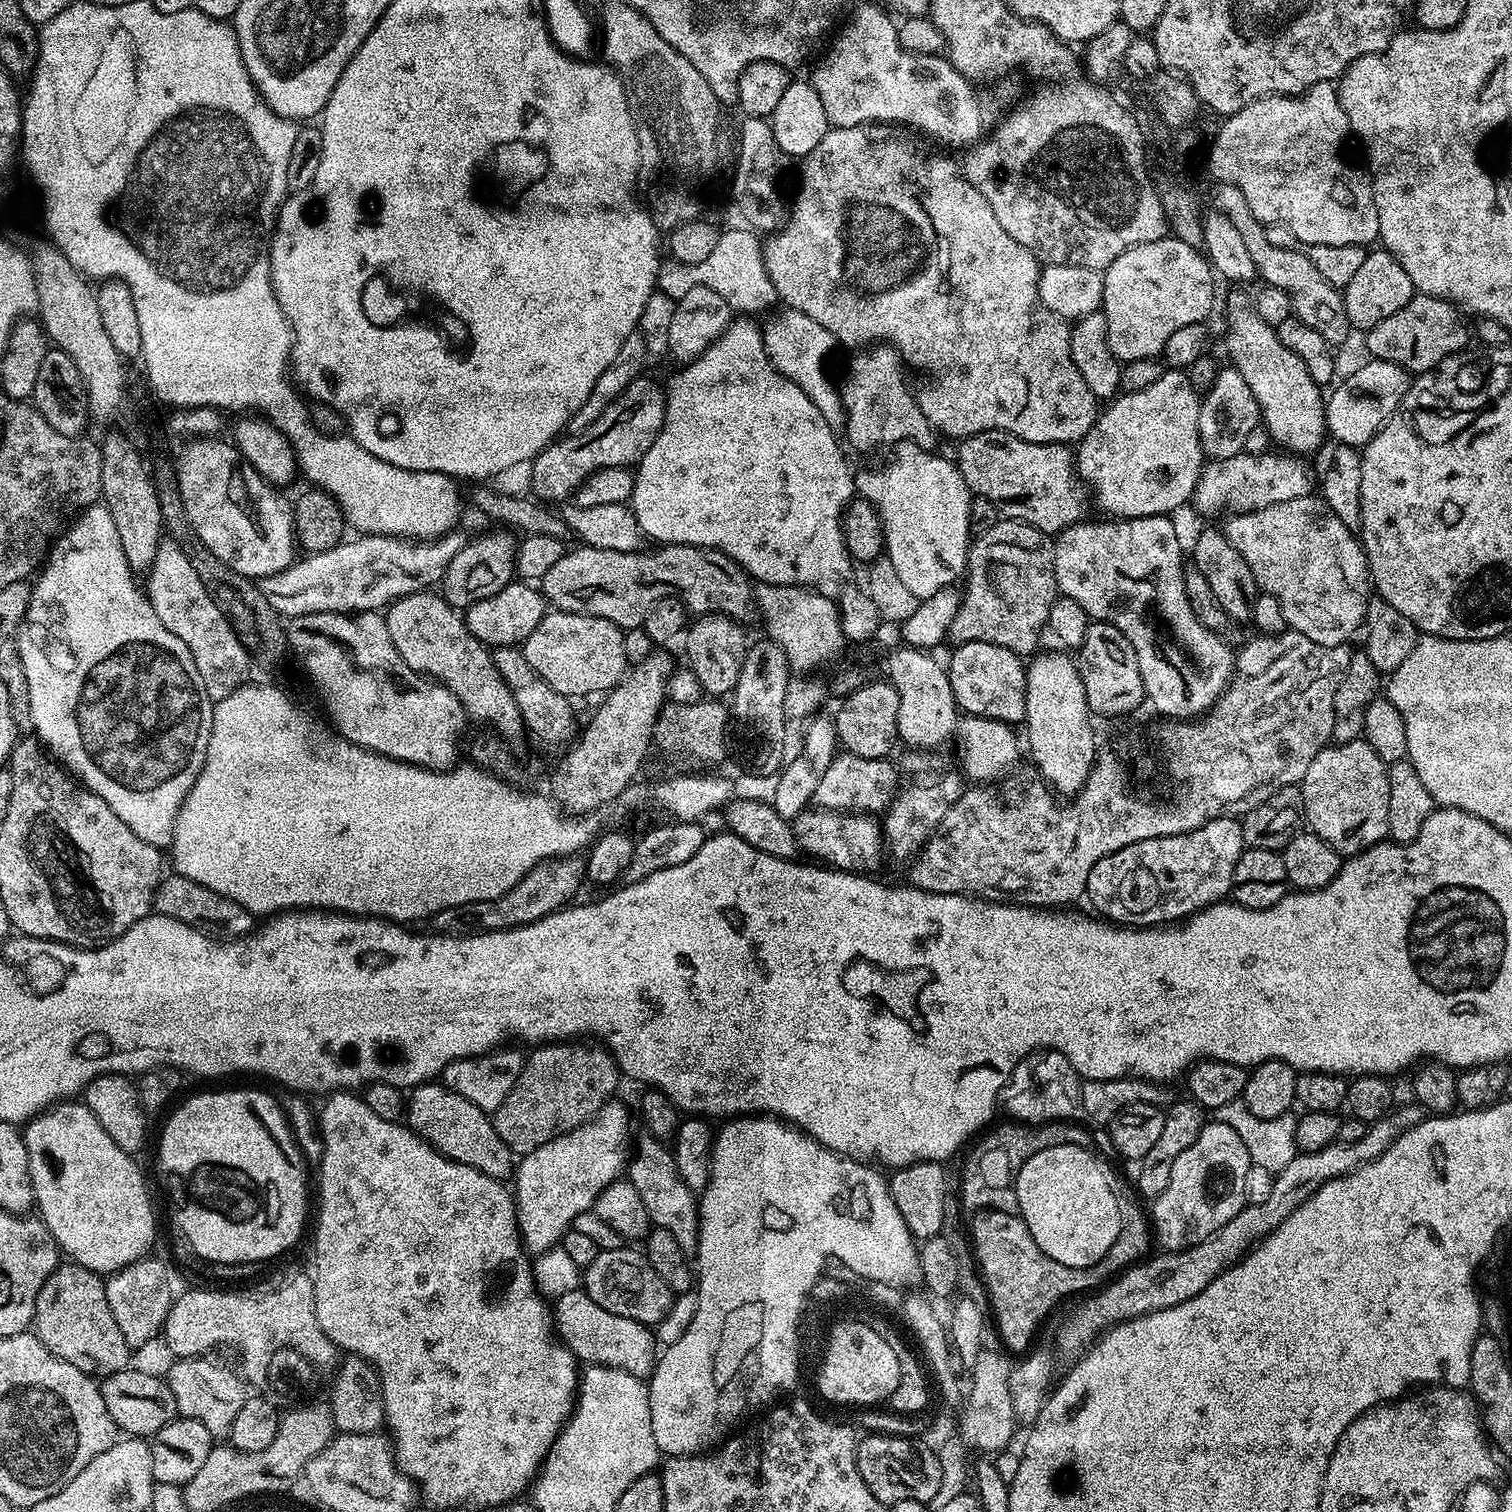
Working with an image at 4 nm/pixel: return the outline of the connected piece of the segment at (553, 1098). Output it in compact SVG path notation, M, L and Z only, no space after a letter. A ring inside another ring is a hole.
M592 1042L541 1044L527 1053L514 1090L506 1094L506 1102L491 1117L498 1138L517 1157L523 1158L538 1150L538 1146L582 1126L613 1099L618 1077L615 1058L607 1047L584 1043Z

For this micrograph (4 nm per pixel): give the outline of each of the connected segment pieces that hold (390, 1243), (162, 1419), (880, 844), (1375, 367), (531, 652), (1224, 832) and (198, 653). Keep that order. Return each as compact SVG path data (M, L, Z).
M337 1090L325 1100L328 1101L325 1102L324 1109L318 1112L318 1127L320 1137L323 1140L324 1153L322 1153L318 1165L318 1171L320 1171L320 1217L316 1220L316 1272L314 1271L312 1276L318 1326L322 1326L322 1330L335 1342L337 1349L344 1351L345 1348L345 1353L360 1356L365 1362L373 1364L376 1368L376 1373L380 1376L384 1398L384 1422L394 1445L396 1464L418 1485L418 1492L423 1503L425 1500L426 1503L433 1504L436 1508L456 1508L459 1504L493 1504L493 1506L499 1506L515 1501L519 1497L516 1495L524 1487L525 1491L535 1481L541 1464L548 1457L549 1450L552 1449L552 1443L556 1440L560 1429L568 1423L568 1417L572 1415L578 1395L578 1368L576 1372L578 1359L567 1345L554 1339L553 1313L550 1311L545 1297L541 1296L536 1290L536 1279L532 1276L532 1260L524 1247L524 1243L520 1240L520 1227L516 1224L516 1202L513 1193L509 1189L507 1192L501 1181L482 1174L482 1170L478 1170L474 1166L459 1164L440 1155L432 1145L425 1142L419 1134L403 1123L378 1118L378 1114L374 1114L374 1110L370 1110L370 1106L366 1106L363 1098L351 1091Z
M129 1366L103 1377L99 1385L102 1402L106 1402L110 1418L114 1418L117 1429L129 1437L151 1438L158 1430L162 1430L162 1426L177 1419L178 1402L174 1402L174 1394L170 1394L167 1379L160 1377L159 1380L152 1372Z
M815 806L809 807L807 810L798 814L795 820L791 821L792 832L796 836L797 842L800 844L801 853L807 854L809 857L815 858L817 861L823 862L825 865L831 866L836 870L872 870L868 868L876 868L880 864L880 851L884 852L886 848L885 838L882 835L882 824L875 815L872 814L857 814L854 812L831 812L829 808L817 808Z
M1368 358L1365 361L1361 368L1354 369L1340 385L1337 383L1331 389L1332 393L1327 393L1324 405L1327 435L1331 439L1333 436L1337 445L1349 444L1357 450L1369 444L1372 435L1394 415L1404 400L1410 383L1410 373L1394 362L1375 358Z
M552 610L538 622L534 634L524 640L522 651L526 662L558 694L569 698L592 696L595 692L607 693L624 679L629 667L624 636L622 629L606 618Z
M1228 815L1215 816L1198 826L1198 830L1190 830L1186 834L1146 838L1103 856L1094 862L1094 870L1090 870L1086 900L1097 908L1095 911L1101 917L1120 926L1164 926L1201 912L1211 904L1221 903L1231 893L1234 866L1246 847L1240 820Z
M169 538L161 541L146 579L146 595L155 614L166 630L186 643L198 674L202 676L207 696L215 702L229 697L234 690L247 683L252 674L251 656L175 541Z

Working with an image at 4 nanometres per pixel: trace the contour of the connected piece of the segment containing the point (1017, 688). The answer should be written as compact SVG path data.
M966 642L951 649L952 657L946 660L952 693L957 708L970 716L987 720L1001 720L1004 724L1019 725L1026 714L1026 668L1019 659L1010 658L1002 646L990 642Z

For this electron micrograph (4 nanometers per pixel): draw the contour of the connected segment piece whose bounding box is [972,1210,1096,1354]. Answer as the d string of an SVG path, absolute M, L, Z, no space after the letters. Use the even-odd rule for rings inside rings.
M980 1210L972 1220L972 1240L976 1243L976 1260L992 1299L990 1316L996 1319L1000 1340L1012 1352L1024 1354L1033 1347L1032 1339L1040 1323L1052 1312L1063 1296L1072 1296L1083 1288L1092 1288L1096 1280L1084 1270L1070 1270L1054 1262L1034 1242L1026 1222L1016 1212Z

